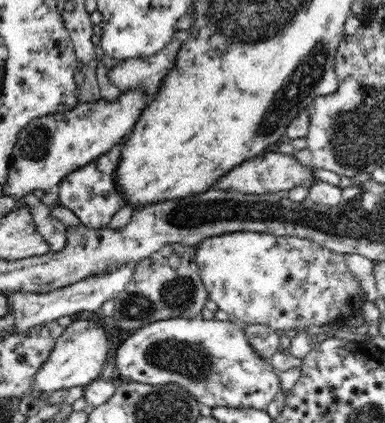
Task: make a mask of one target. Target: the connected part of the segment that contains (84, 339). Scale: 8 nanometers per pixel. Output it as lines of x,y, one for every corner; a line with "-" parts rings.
92,319
75,320
70,326
65,327
64,334
56,340
48,362
36,373
32,395
39,397
43,391
55,392
62,388
87,386
102,376
104,365
110,355
109,343
110,339
102,325
98,325

